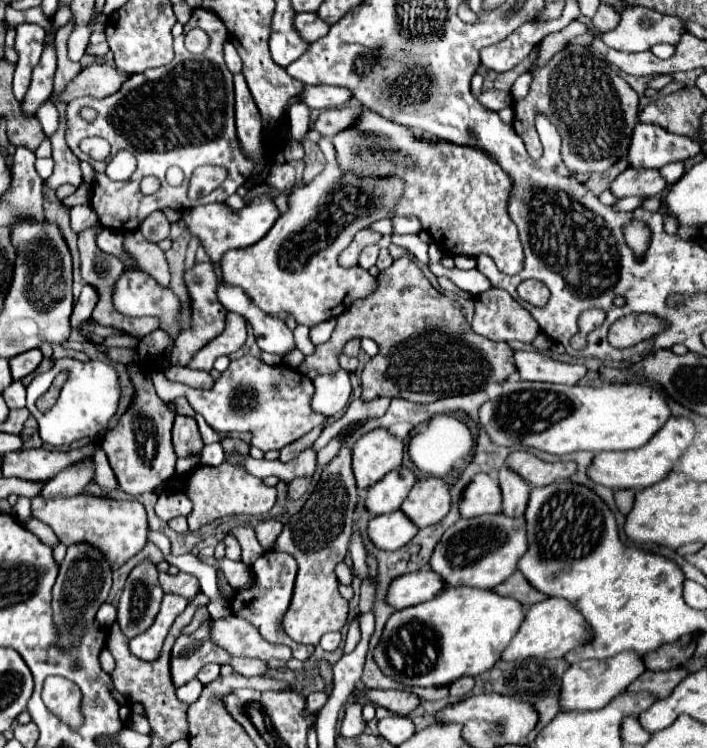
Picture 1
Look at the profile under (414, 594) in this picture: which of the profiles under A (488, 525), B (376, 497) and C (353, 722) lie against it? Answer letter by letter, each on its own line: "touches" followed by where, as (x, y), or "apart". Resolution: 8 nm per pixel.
A: touches (438, 575)
B: apart
C: apart

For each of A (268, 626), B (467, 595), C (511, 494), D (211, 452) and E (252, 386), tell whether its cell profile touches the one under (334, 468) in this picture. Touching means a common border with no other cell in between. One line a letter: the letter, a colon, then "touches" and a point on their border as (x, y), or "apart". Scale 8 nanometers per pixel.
A: touches (290, 598)
B: apart
C: apart
D: apart
E: apart

